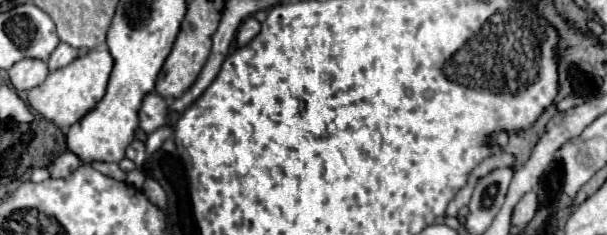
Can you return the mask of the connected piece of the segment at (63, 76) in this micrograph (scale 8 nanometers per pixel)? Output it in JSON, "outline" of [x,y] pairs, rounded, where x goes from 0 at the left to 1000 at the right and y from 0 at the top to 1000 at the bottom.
{"outline":[[[150,209],[140,234],[117,260],[110,285],[84,302],[77,336],[48,387],[48,447],[100,549],[114,549],[137,506],[173,404],[180,319],[186,302],[186,243],[176,209]]]}

